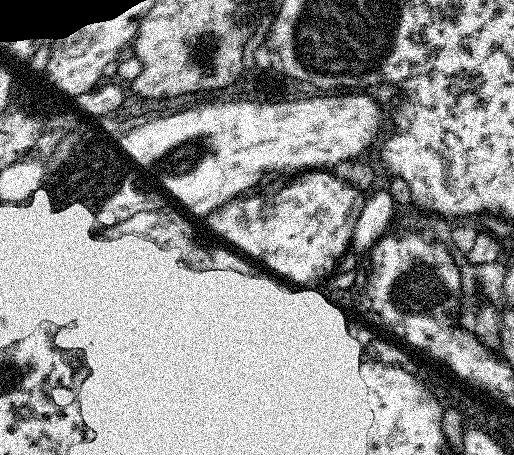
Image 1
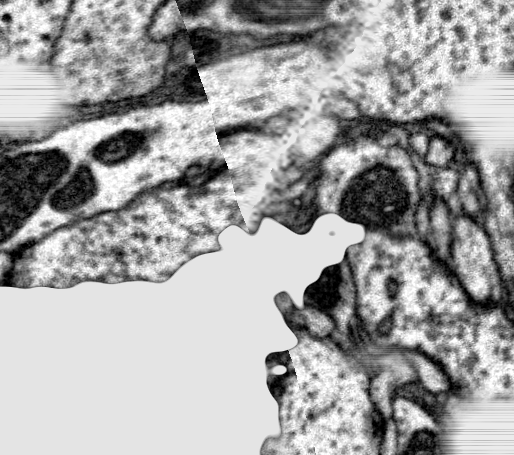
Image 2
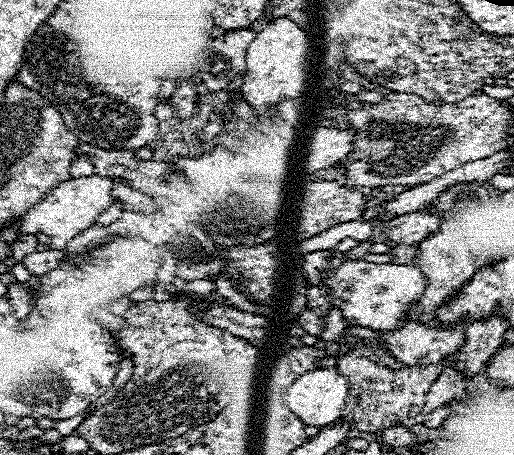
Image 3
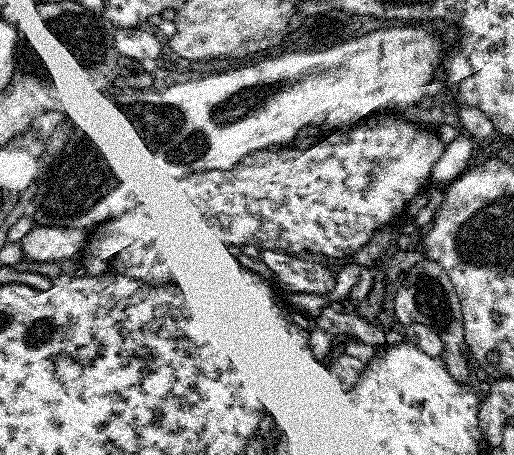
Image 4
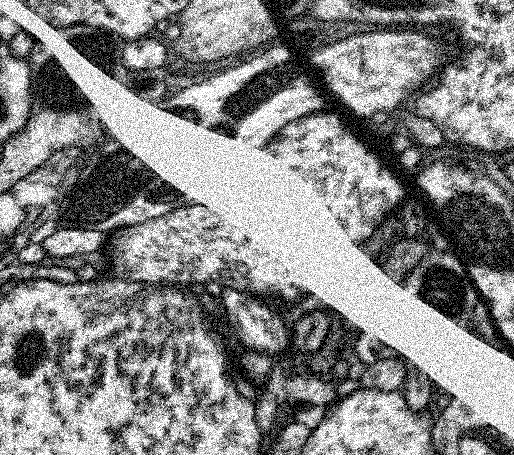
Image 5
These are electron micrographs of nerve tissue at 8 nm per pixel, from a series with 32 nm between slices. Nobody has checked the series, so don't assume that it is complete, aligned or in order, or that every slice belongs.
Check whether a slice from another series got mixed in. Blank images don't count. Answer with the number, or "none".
3

